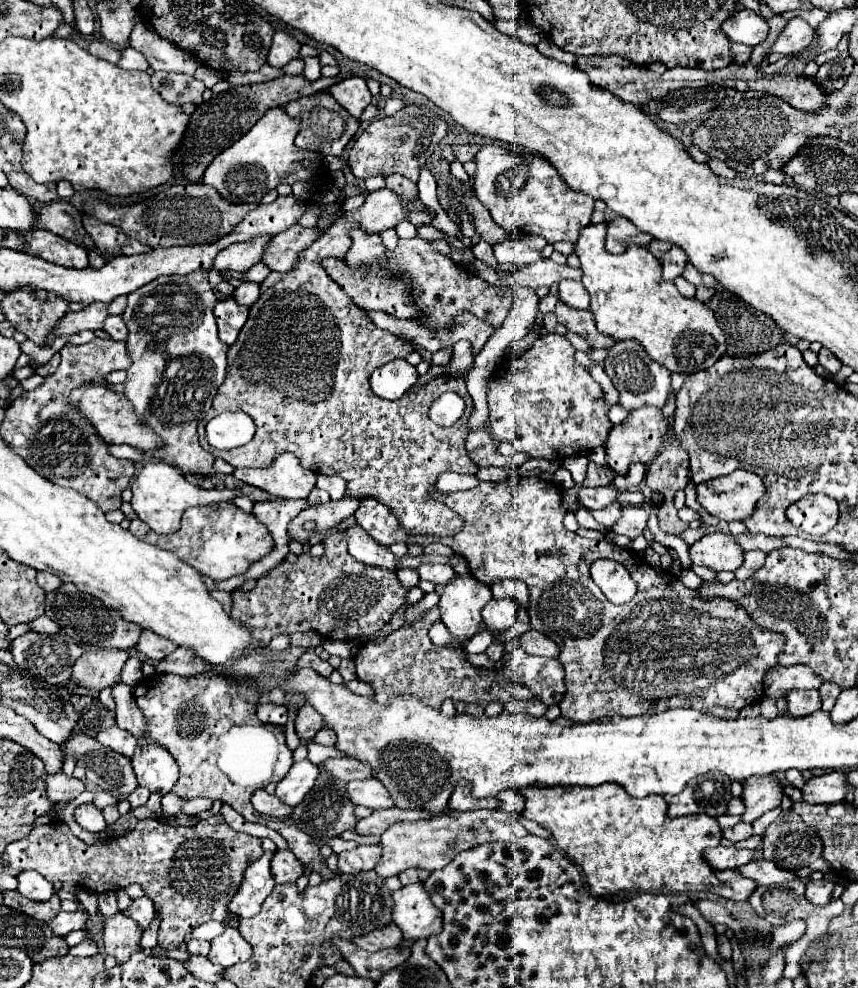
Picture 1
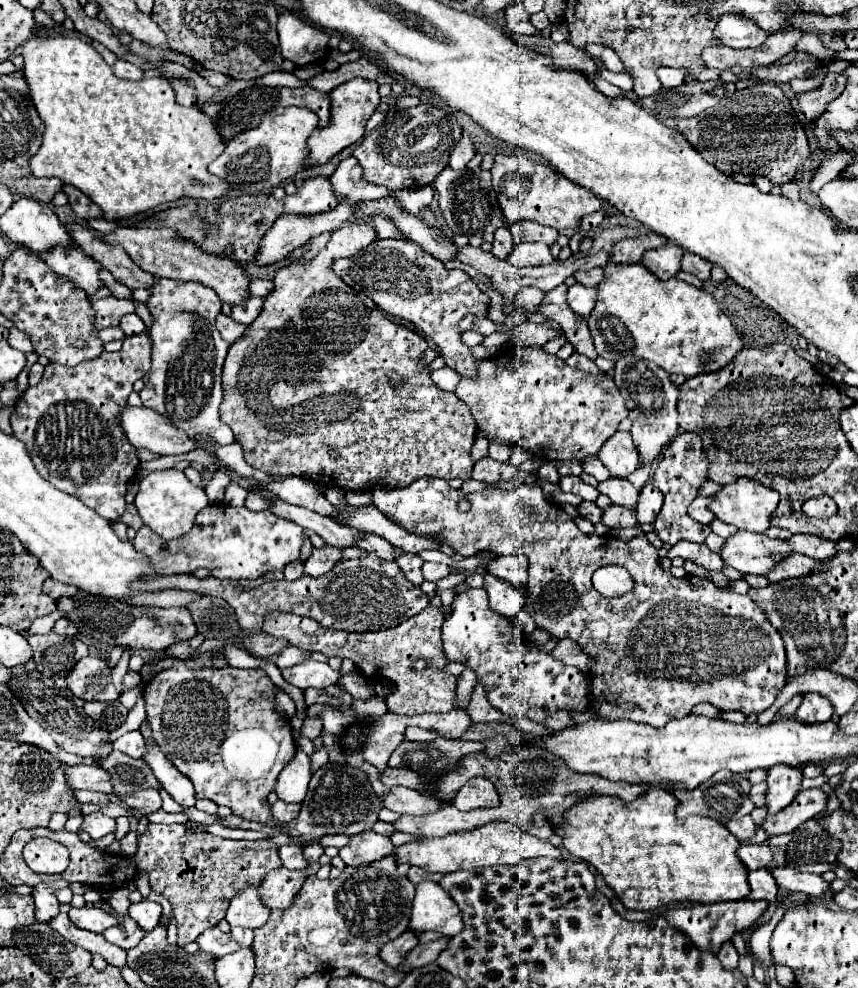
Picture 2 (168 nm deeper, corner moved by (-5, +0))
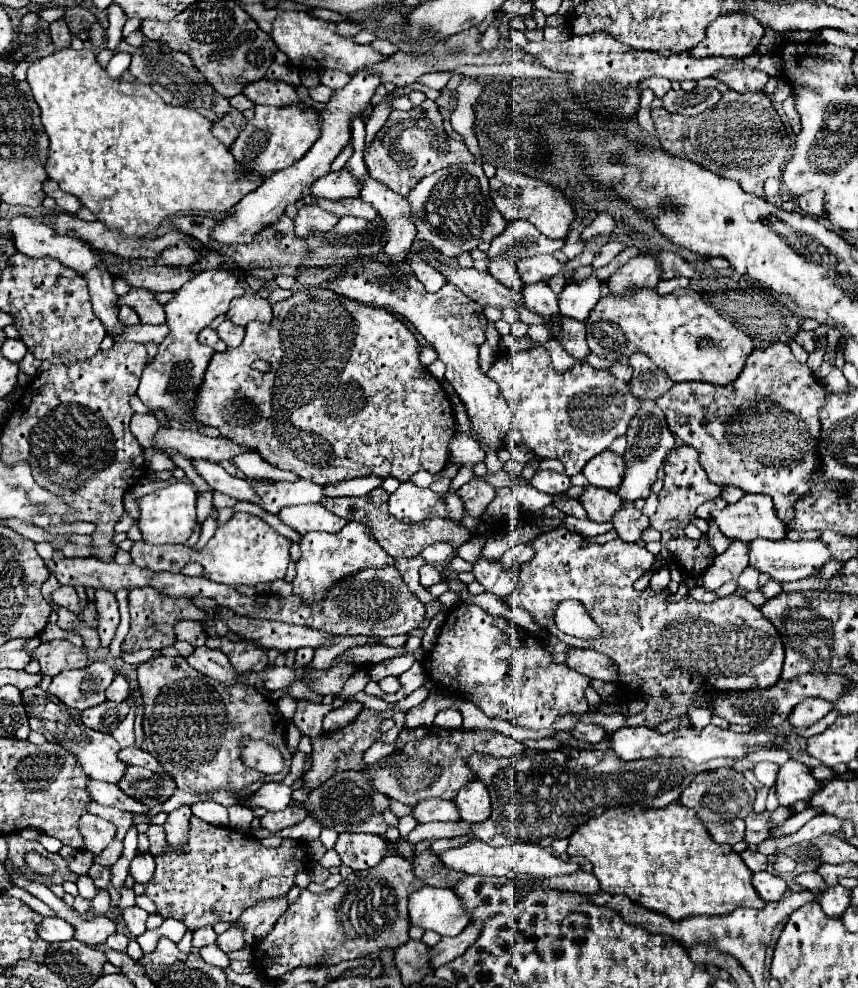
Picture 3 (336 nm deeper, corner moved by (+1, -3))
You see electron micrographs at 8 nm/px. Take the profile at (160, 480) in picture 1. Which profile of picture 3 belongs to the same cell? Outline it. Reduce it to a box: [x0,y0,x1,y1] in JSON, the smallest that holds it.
[138,482,196,544]

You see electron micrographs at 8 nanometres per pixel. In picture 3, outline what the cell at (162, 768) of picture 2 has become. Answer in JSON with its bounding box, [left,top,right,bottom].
[164,806,192,846]

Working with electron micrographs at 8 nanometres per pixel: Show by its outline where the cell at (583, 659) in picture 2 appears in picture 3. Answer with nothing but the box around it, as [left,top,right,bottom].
[566,648,616,682]

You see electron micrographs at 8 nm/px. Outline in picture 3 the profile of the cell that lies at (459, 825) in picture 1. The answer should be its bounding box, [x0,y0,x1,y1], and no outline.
[438,840,580,878]

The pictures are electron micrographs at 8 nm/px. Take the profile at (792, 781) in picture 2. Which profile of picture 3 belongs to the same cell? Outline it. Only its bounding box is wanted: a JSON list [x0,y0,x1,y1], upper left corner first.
[774,760,818,806]

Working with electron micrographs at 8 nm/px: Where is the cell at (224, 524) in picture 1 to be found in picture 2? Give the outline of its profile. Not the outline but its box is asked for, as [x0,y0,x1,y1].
[132,505,302,579]

